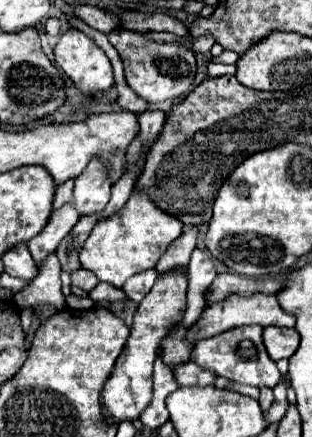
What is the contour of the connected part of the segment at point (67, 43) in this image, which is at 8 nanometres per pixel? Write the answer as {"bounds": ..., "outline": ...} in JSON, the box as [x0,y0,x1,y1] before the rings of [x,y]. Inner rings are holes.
{"bounds":[54,29,114,95],"outline":[[[68,29],[60,35],[56,47],[54,47],[54,59],[56,65],[72,79],[72,83],[82,91],[82,95],[94,95],[98,91],[110,89],[114,83],[112,77],[112,63],[106,57],[106,53],[80,29]]]}

